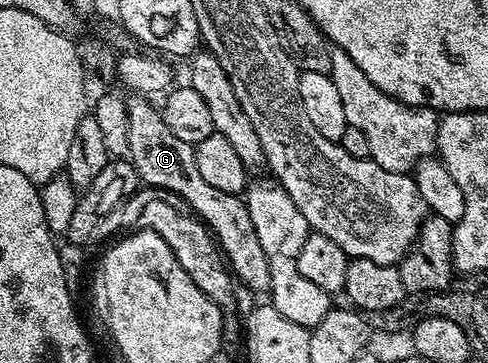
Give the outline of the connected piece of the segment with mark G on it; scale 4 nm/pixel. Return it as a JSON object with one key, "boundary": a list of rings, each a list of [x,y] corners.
{"boundary":[[[133,95],[125,102],[129,116],[128,160],[137,169],[137,176],[146,186],[154,189],[166,189],[183,199],[187,199],[190,210],[207,226],[215,238],[234,278],[241,281],[253,293],[269,293],[271,283],[271,267],[267,265],[267,255],[259,243],[259,235],[255,231],[255,223],[251,223],[251,215],[247,211],[244,200],[238,194],[218,191],[206,183],[203,175],[199,175],[199,166],[195,164],[195,151],[192,145],[183,143],[167,127],[161,117],[161,110],[148,97]]]}

